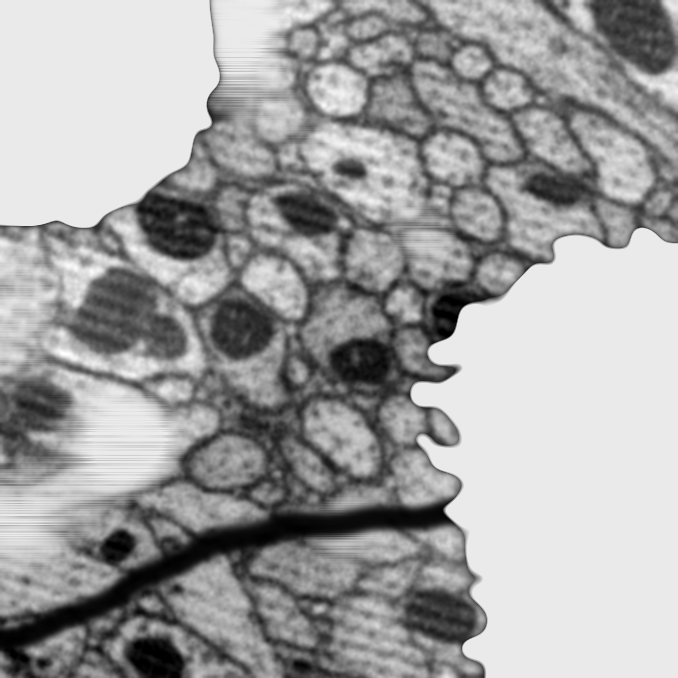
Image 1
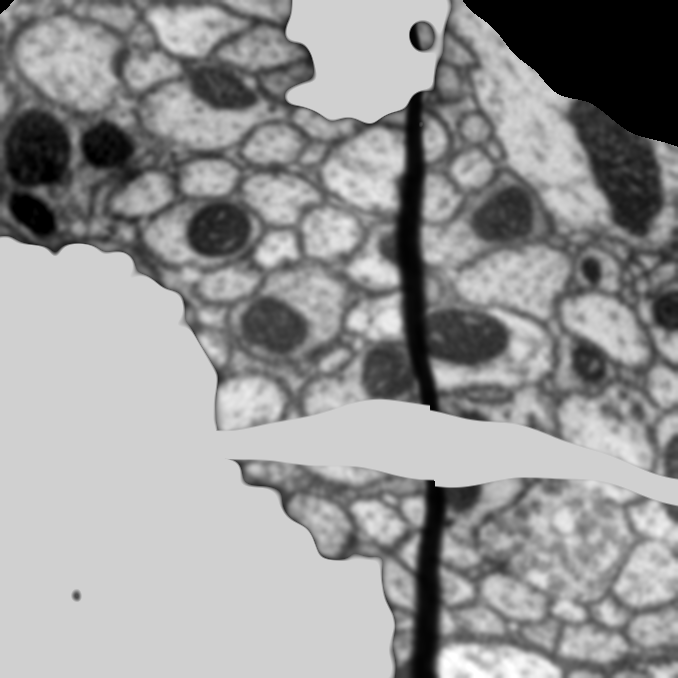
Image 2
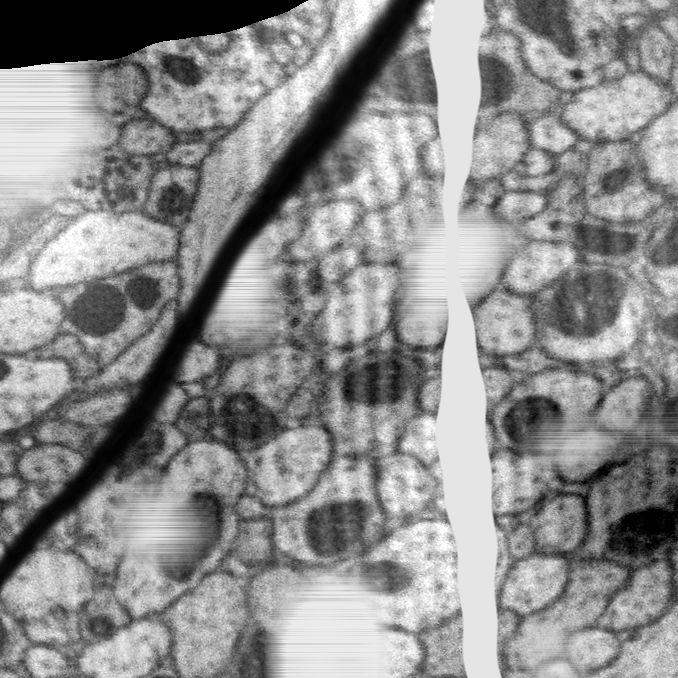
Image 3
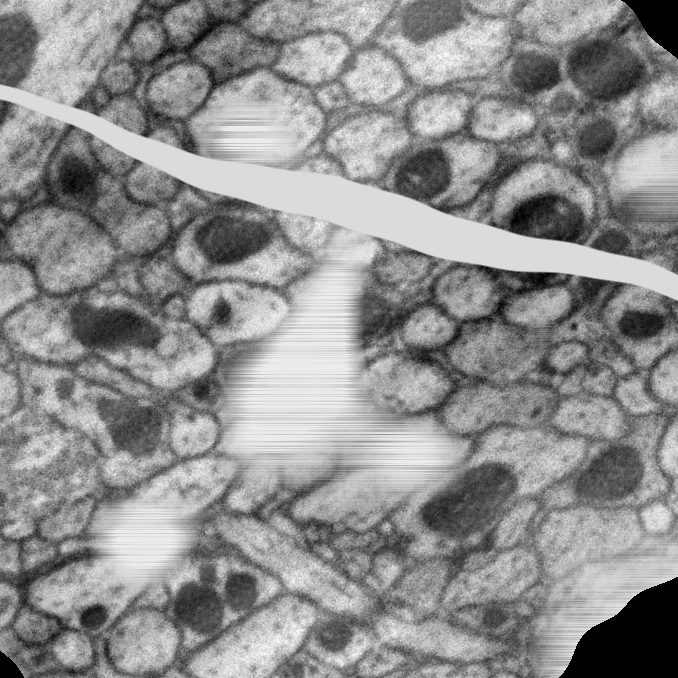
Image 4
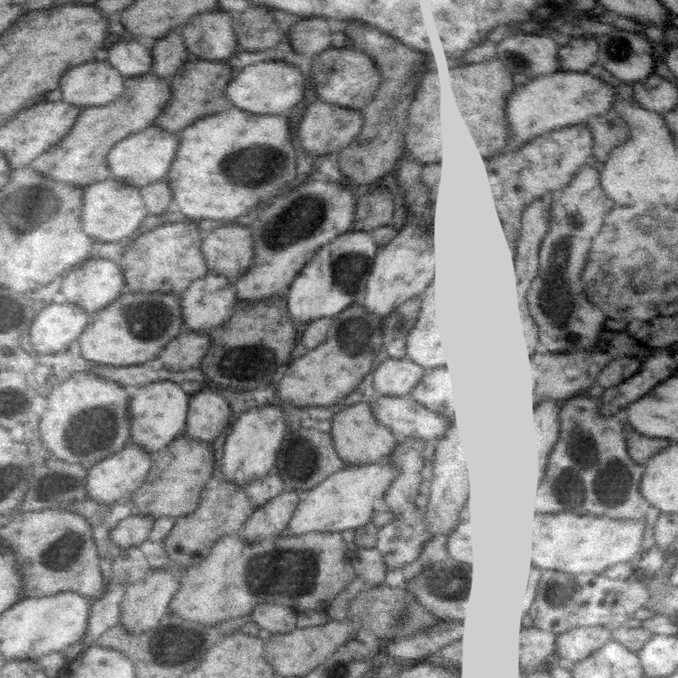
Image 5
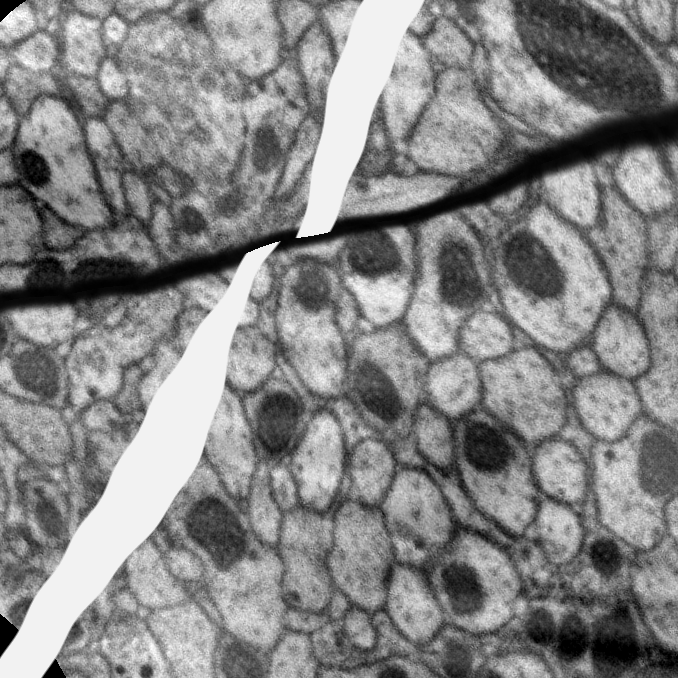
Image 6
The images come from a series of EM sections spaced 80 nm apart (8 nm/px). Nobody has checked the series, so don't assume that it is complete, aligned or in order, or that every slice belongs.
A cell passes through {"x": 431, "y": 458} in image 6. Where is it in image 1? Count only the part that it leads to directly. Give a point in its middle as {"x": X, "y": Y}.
{"x": 418, "y": 354}

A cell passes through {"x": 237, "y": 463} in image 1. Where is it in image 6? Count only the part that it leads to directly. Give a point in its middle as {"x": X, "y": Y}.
{"x": 242, "y": 360}

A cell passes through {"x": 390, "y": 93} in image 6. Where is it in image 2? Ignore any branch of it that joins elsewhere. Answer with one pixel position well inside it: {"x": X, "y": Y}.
{"x": 605, "y": 321}

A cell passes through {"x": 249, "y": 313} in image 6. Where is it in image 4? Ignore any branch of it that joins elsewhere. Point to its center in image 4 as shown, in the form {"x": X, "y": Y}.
{"x": 258, "y": 480}

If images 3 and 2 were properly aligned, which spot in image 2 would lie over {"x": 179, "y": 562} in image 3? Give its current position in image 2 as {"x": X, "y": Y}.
{"x": 486, "y": 329}

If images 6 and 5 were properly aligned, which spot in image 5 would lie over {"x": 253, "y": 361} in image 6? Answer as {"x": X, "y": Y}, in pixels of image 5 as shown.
{"x": 345, "y": 434}

